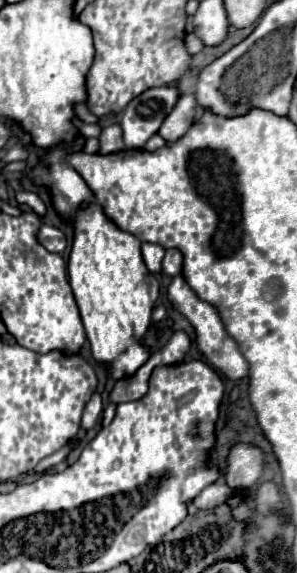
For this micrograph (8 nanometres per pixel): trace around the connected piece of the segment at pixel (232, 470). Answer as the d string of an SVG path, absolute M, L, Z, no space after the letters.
M239 443L229 453L229 465L227 471L221 473L227 481L227 485L237 489L249 489L253 487L263 471L263 453L261 449L253 445Z

